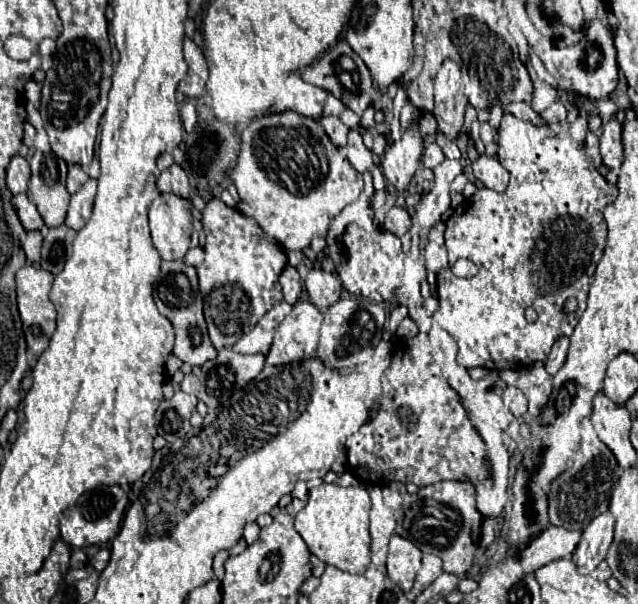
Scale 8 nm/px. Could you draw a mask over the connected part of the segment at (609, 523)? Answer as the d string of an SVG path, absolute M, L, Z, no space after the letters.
M610 512L600 514L596 520L588 524L572 556L580 574L592 574L600 566L612 544L612 534L614 534L614 518Z

